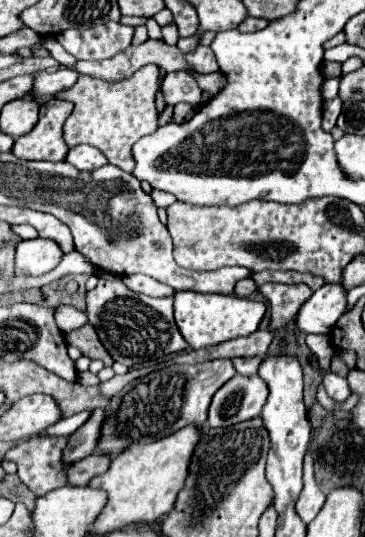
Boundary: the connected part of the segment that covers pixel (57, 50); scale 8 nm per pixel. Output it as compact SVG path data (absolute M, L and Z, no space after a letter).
M56 38L49 39L43 46L49 51L50 55L62 65L66 65L69 68L74 68L78 61L63 48Z

